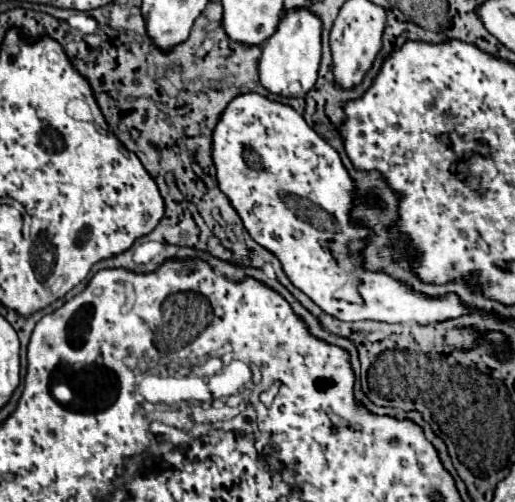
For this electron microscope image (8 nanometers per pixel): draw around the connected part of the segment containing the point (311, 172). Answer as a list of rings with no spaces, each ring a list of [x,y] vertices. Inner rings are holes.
[[[243,93],[237,95],[229,101],[225,111],[221,113],[215,129],[213,129],[213,145],[211,145],[211,159],[217,169],[217,181],[219,189],[227,195],[229,203],[233,209],[239,213],[247,233],[267,251],[271,251],[283,265],[285,275],[289,281],[301,289],[313,303],[317,303],[325,313],[333,315],[335,319],[341,321],[361,321],[361,319],[375,319],[375,321],[385,321],[385,323],[435,323],[443,321],[449,317],[457,317],[463,313],[469,313],[467,307],[461,305],[457,295],[445,295],[445,297],[423,297],[419,293],[409,291],[403,283],[383,275],[383,273],[365,273],[365,271],[347,271],[345,263],[355,261],[355,251],[363,247],[363,237],[367,233],[361,231],[361,227],[353,227],[349,223],[349,209],[351,209],[351,191],[353,191],[353,181],[347,175],[345,165],[341,163],[337,151],[327,145],[303,119],[301,113],[297,113],[293,107],[271,101],[259,93]],[[243,147],[251,147],[261,159],[263,159],[263,171],[253,171],[247,167],[247,163],[241,157]],[[281,193],[291,193],[299,195],[313,205],[321,207],[331,215],[335,221],[335,229],[317,229],[315,225],[299,219],[283,201]],[[355,283],[357,293],[353,297],[347,297],[347,285]]]

